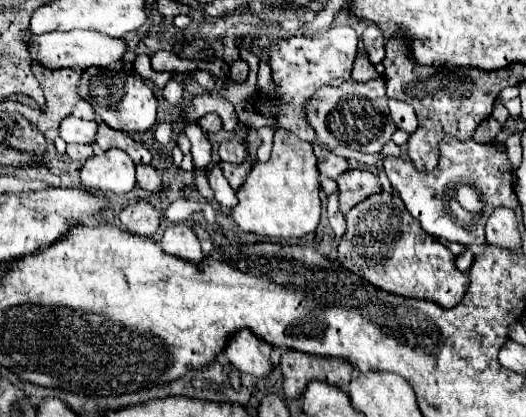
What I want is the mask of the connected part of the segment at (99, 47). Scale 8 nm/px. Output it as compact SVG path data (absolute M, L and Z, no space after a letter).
M71 30L71 32L49 32L49 34L41 34L41 36L33 36L31 42L37 46L37 58L33 58L35 64L47 68L47 70L63 70L63 68L71 68L71 70L87 70L93 66L99 68L107 68L111 64L115 64L117 60L123 58L127 44L119 38L111 38L99 32L91 32L91 30Z

